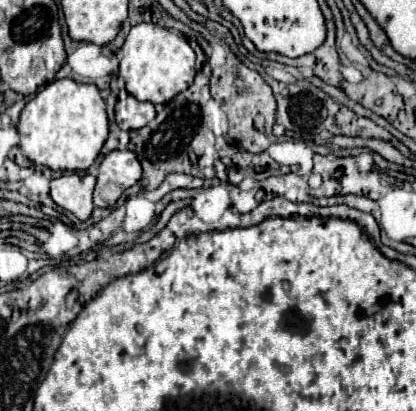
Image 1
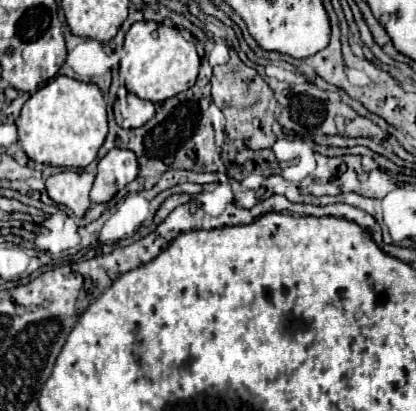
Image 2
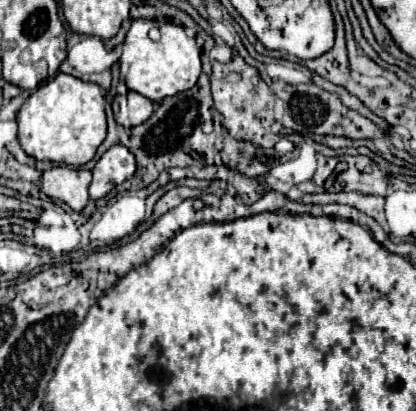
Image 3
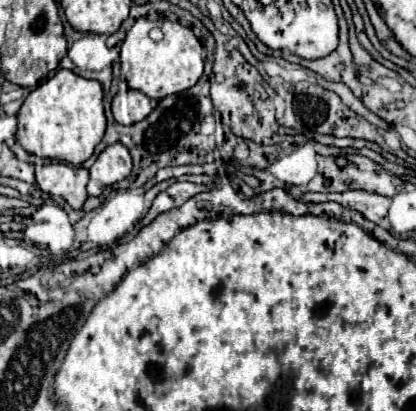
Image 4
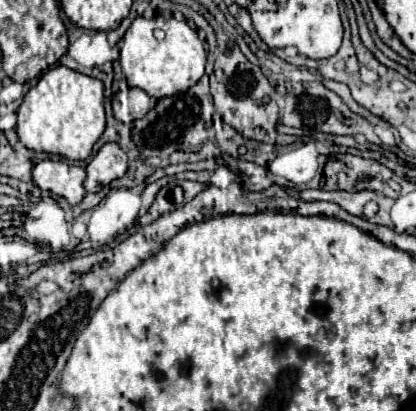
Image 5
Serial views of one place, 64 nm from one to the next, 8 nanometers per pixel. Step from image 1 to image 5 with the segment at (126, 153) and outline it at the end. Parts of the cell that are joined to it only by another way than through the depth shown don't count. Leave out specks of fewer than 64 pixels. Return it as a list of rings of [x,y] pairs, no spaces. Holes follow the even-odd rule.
[[[104,144],[94,160],[86,166],[88,178],[84,188],[88,192],[98,192],[102,186],[108,186],[112,180],[122,178],[128,170],[128,156],[118,144]]]

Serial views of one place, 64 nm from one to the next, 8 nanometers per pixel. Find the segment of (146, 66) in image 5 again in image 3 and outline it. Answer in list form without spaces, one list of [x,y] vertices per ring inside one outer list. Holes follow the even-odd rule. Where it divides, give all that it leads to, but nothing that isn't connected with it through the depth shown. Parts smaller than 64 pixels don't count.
[[[134,20],[126,40],[124,52],[120,58],[120,76],[124,78],[128,90],[134,90],[154,102],[164,100],[166,96],[174,96],[178,92],[190,90],[200,76],[200,50],[192,38],[184,32],[184,28],[176,24],[160,24],[156,20]],[[158,26],[162,30],[162,38],[158,42],[148,38],[148,30]]]

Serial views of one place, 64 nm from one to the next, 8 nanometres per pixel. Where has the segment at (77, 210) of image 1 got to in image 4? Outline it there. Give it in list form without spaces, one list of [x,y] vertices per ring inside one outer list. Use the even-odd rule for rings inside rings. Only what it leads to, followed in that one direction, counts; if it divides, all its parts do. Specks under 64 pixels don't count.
[[[52,162],[36,168],[36,182],[42,192],[64,198],[74,210],[80,210],[88,198],[88,170],[68,162]]]

